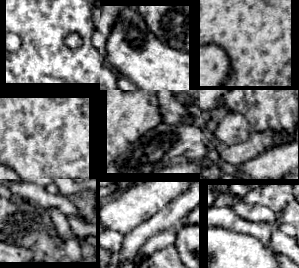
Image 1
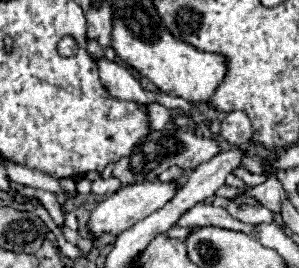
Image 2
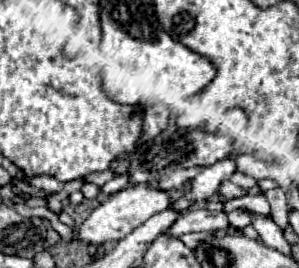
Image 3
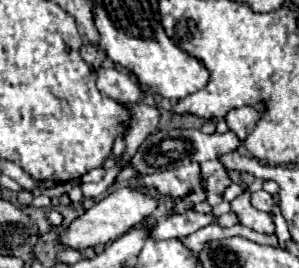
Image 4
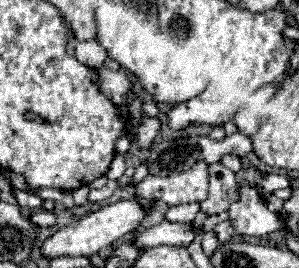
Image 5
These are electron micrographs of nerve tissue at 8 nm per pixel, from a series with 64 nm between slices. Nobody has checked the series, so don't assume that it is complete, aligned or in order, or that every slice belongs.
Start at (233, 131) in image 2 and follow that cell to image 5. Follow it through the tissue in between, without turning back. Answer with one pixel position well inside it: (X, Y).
(249, 121)

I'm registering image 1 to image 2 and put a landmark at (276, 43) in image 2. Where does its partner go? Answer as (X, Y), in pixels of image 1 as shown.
(268, 38)

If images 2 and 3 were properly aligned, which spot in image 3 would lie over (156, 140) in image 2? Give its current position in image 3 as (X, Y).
(159, 142)

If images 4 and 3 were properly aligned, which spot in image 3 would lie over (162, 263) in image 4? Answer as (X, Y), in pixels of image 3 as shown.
(165, 265)

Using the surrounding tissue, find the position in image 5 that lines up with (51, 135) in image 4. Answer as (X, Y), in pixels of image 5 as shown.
(53, 141)

